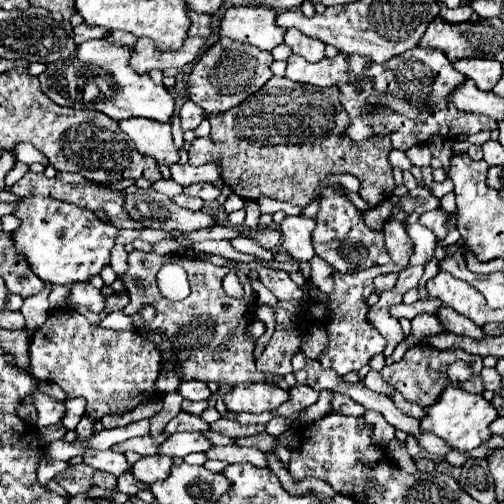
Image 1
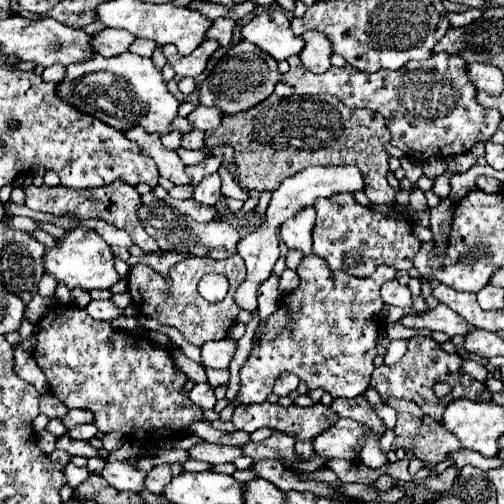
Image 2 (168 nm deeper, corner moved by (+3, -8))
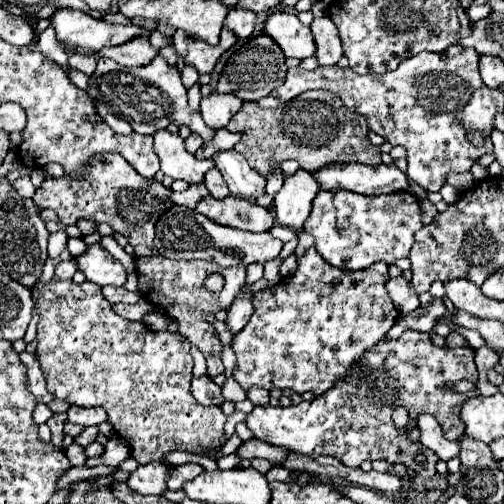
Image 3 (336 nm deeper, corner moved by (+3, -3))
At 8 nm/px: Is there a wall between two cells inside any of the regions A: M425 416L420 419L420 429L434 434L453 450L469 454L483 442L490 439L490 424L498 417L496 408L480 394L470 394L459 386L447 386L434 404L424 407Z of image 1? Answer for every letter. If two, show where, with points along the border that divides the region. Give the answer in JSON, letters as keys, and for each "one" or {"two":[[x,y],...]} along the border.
{"A":"one"}

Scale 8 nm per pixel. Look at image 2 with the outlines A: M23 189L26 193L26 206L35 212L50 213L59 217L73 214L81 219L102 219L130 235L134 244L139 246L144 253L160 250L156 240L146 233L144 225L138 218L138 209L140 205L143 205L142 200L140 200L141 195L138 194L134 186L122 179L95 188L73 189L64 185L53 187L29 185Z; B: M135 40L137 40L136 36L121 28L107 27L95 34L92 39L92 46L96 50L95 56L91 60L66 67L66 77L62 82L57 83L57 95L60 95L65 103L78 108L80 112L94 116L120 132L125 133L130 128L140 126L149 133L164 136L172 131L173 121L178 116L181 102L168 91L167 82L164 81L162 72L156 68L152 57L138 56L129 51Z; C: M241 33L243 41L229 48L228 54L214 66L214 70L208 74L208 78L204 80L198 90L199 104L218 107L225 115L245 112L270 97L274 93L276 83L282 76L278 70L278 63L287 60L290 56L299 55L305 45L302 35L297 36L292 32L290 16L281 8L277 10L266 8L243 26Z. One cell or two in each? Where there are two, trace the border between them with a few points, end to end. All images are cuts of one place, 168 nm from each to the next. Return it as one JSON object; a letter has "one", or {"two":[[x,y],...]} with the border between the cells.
{"A":"one","B":{"two":[[129,51],[109,57],[96,53]]},"C":{"two":[[243,40],[251,41],[278,62]]}}

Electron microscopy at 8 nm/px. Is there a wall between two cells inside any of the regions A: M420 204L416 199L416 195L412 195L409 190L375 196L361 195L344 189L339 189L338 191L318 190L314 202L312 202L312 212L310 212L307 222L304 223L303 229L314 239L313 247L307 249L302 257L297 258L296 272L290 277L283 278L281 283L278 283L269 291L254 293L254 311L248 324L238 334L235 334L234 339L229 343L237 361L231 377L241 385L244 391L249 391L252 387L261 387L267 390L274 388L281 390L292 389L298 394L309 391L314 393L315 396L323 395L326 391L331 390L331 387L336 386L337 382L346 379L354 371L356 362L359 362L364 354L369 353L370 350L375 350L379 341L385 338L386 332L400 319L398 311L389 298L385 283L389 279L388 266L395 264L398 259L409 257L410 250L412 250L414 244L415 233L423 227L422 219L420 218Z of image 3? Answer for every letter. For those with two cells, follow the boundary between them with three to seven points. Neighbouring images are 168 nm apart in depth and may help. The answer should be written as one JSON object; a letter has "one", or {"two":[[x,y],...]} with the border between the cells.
{"A":{"two":[[313,245],[325,260],[337,268],[358,270],[376,261],[383,261],[389,265]]}}

